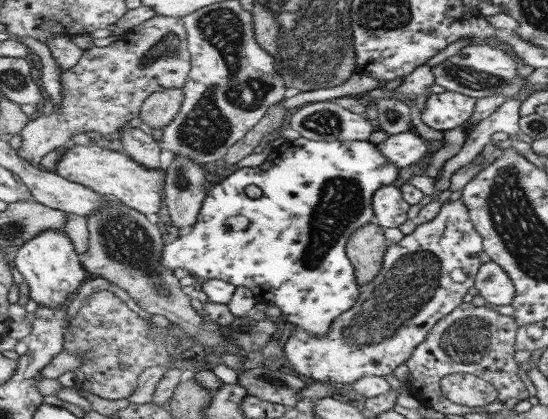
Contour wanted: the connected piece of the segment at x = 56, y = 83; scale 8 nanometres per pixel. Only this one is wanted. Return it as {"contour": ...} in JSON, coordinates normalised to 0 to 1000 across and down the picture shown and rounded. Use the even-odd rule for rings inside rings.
{"contour":[[[47,88],[46,100],[57,105],[58,117],[77,138],[78,160],[78,193],[80,212],[89,222],[95,234],[99,263],[109,263],[113,258],[113,212],[117,210],[113,174],[113,155],[108,143],[99,134],[93,112],[86,103],[78,103],[69,93],[58,88]]]}

